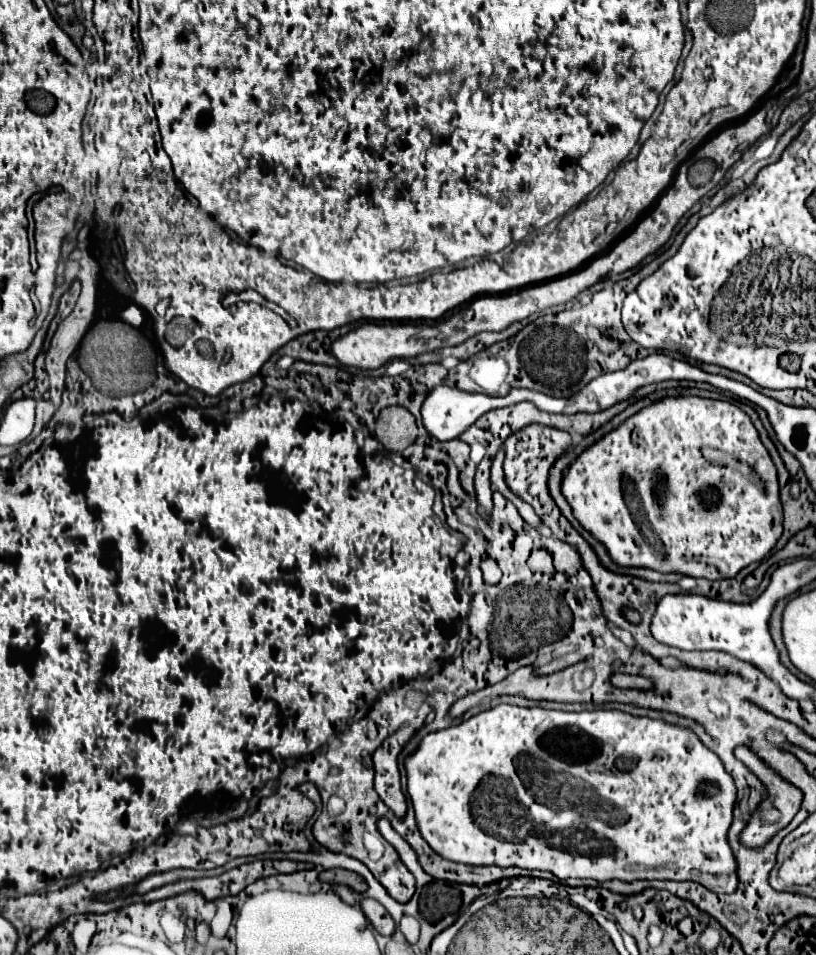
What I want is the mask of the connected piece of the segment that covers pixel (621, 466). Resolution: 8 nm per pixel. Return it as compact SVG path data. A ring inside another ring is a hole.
M681 396L681 398L665 398L663 402L657 402L649 408L643 408L629 420L625 420L617 430L609 432L605 438L601 438L597 444L587 448L567 470L563 478L563 494L567 502L571 504L575 518L581 522L585 530L589 530L597 540L601 540L611 558L621 566L645 566L659 572L679 572L693 578L707 578L707 580L725 580L733 578L741 568L745 568L751 562L763 560L773 546L777 544L781 532L783 532L783 510L779 502L779 482L777 482L777 470L775 464L761 444L757 430L749 416L737 408L731 402L721 400L707 400L697 396ZM709 448L717 454L717 458L729 458L729 460L705 460L701 450Z

